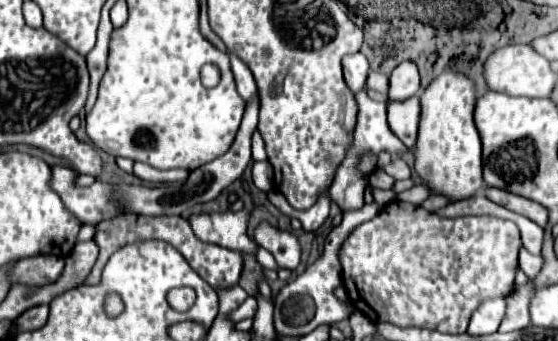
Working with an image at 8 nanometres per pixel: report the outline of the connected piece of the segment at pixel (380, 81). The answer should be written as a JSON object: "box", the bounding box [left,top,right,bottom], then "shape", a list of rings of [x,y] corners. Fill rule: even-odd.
{"box":[367,71,387,91],"shape":[[[369,71],[369,77],[367,77],[367,89],[387,91],[387,75],[381,75],[381,73],[377,73],[377,71]]]}

